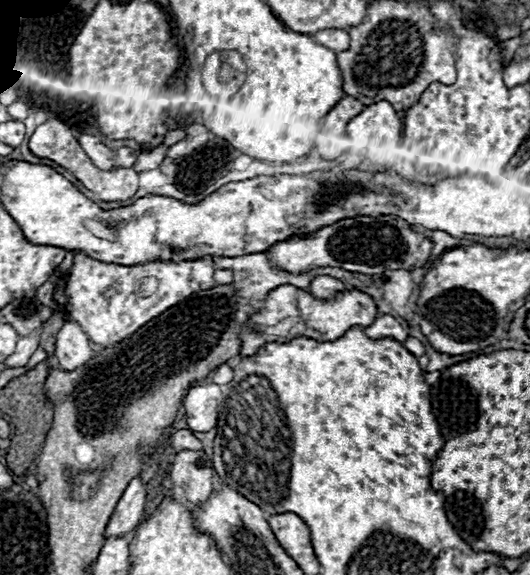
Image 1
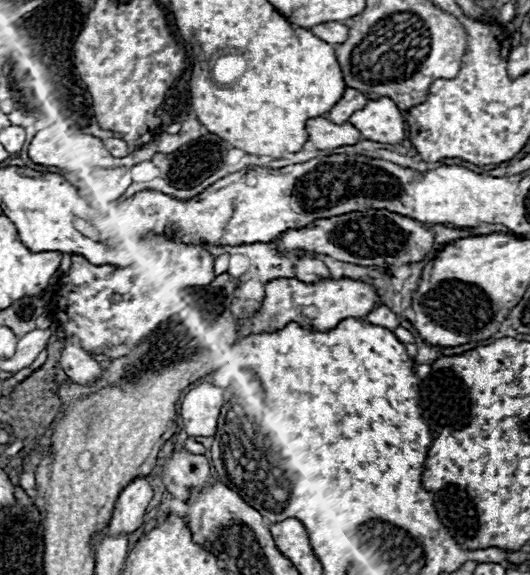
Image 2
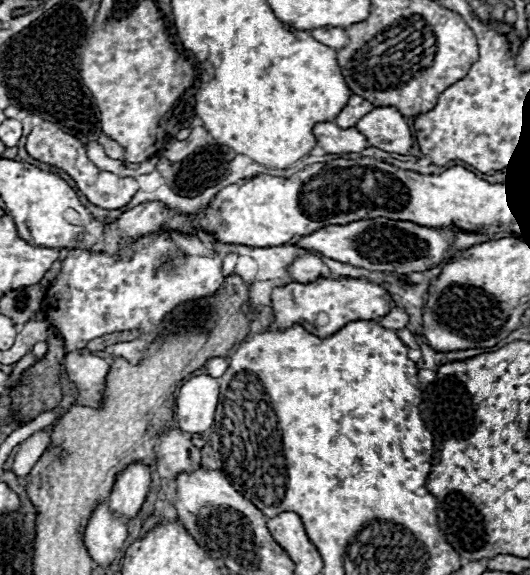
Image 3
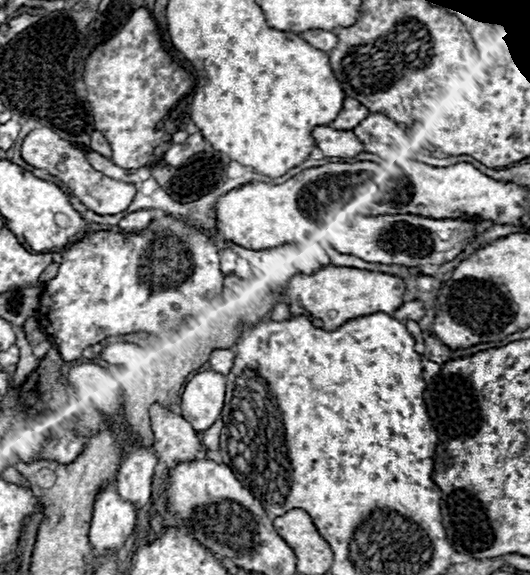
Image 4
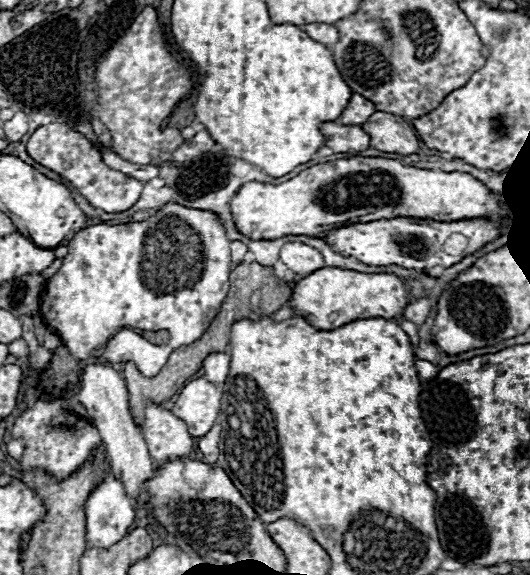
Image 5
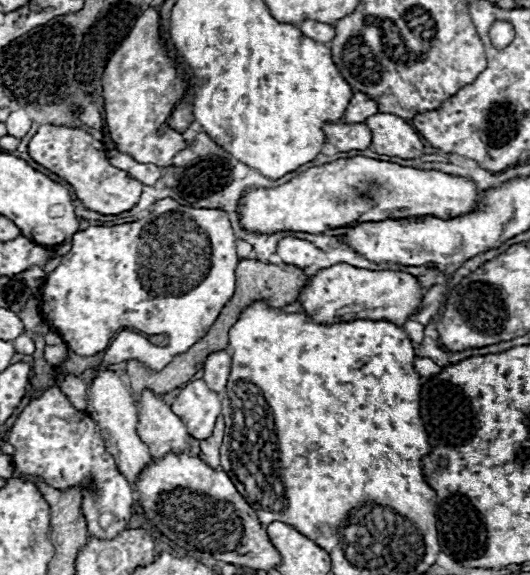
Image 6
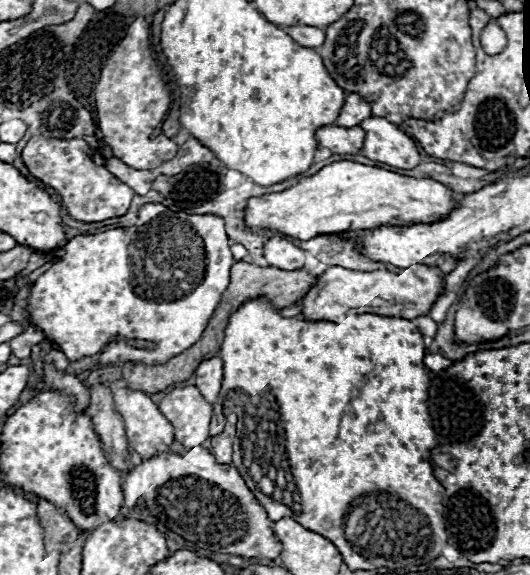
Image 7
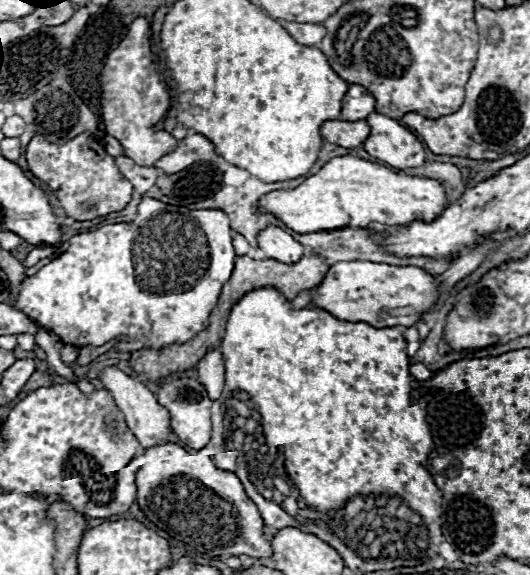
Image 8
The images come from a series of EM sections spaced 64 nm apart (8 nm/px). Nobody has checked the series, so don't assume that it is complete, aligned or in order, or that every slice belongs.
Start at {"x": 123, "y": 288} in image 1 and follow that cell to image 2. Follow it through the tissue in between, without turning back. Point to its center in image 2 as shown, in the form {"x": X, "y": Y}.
{"x": 102, "y": 307}

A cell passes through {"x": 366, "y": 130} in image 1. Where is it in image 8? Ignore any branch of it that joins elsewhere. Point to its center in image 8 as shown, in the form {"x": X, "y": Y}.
{"x": 389, "y": 142}

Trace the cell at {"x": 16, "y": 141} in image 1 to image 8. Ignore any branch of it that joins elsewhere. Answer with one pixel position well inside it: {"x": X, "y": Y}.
{"x": 16, "y": 127}

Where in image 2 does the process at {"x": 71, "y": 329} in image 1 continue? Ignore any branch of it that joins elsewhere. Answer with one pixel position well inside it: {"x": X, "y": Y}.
{"x": 81, "y": 368}

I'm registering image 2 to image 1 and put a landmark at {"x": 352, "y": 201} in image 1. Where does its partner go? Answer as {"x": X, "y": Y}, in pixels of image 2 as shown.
{"x": 343, "y": 194}

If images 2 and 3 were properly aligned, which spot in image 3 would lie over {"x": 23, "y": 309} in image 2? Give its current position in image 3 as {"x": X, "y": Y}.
{"x": 19, "y": 303}

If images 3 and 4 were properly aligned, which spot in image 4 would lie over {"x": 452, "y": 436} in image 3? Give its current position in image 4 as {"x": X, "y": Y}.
{"x": 457, "y": 432}

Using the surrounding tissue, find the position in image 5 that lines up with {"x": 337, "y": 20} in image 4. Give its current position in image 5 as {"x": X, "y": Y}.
{"x": 342, "y": 16}

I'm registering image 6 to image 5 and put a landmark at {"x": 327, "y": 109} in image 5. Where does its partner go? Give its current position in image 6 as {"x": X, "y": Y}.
{"x": 327, "y": 109}

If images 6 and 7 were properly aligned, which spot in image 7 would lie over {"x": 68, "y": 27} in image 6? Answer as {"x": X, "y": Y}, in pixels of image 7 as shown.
{"x": 59, "y": 33}

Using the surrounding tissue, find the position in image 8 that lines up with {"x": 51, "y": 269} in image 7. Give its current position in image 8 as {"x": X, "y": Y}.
{"x": 52, "y": 265}

